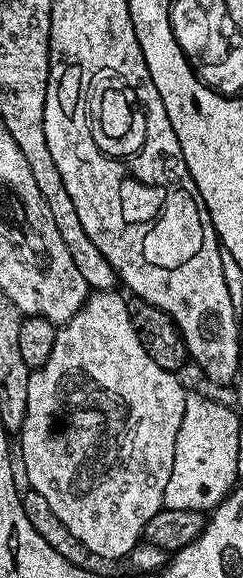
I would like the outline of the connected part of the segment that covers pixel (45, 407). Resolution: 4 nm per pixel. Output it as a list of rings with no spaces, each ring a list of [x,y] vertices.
[[[118,291],[91,292],[80,311],[76,311],[76,315],[72,315],[72,319],[59,328],[56,344],[52,346],[52,355],[48,355],[48,359],[39,369],[31,372],[28,379],[28,411],[24,415],[20,430],[22,465],[26,468],[27,479],[30,480],[29,488],[48,499],[48,507],[56,511],[60,523],[64,523],[64,527],[68,527],[68,531],[72,531],[72,535],[76,535],[76,539],[80,539],[80,543],[84,543],[84,547],[88,547],[88,551],[95,558],[103,557],[106,561],[129,558],[131,551],[137,549],[143,540],[148,519],[152,519],[152,515],[164,508],[164,486],[168,484],[168,475],[172,475],[176,431],[180,431],[180,419],[184,419],[184,403],[188,392],[187,386],[184,387],[178,382],[178,376],[177,372],[160,367],[160,363],[154,361],[149,348],[138,335],[132,309],[130,313],[125,299]]]

